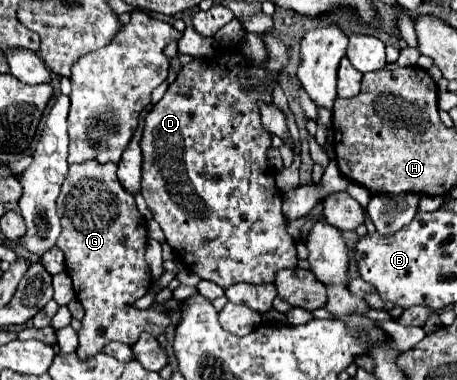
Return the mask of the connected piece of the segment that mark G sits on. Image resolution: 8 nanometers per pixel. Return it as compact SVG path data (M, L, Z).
M117 162L71 164L57 198L57 214L63 232L57 248L65 254L67 274L73 280L77 300L85 308L79 330L79 358L89 358L111 340L135 344L141 332L159 336L169 324L169 316L153 308L135 310L131 304L151 288L151 272L145 262L147 224L139 214L133 196L123 190L117 178Z

